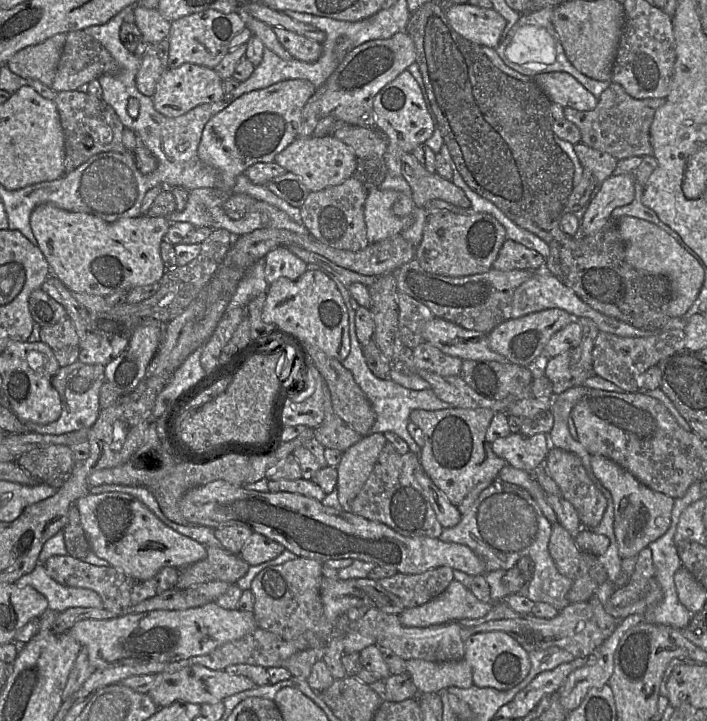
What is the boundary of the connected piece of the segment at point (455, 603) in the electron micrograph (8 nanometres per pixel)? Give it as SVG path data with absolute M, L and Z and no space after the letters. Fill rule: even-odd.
M453 580L439 596L423 605L405 609L398 616L405 627L428 627L452 620L482 618L493 604L480 601L469 588Z

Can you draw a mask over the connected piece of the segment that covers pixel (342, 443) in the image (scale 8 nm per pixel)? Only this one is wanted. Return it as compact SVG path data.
M326 384L323 392L324 419L318 427L314 428L314 437L325 448L344 452L350 446L360 441L363 436L352 429L334 412L330 392Z

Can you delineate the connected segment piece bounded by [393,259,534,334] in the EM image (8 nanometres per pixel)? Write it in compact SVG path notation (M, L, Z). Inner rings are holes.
M416 259L401 265L393 273L397 291L403 292L428 307L435 318L457 324L467 330L486 334L512 318L514 291L534 274L533 271L500 271L491 268L481 274L450 277L427 272Z

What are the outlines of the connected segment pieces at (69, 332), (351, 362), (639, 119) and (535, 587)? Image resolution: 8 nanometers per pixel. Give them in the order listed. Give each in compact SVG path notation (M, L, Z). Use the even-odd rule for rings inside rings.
M69 317L52 326L40 326L40 341L52 349L60 367L78 360L79 337Z
M324 272L336 285L338 291L340 292L345 306L347 308L349 317L349 336L350 336L350 351L345 360L341 362L342 366L348 369L357 385L360 387L362 392L365 394L367 399L370 401L373 410L376 414L376 420L371 428L371 433L385 433L392 432L397 434L401 439L403 439L409 447L410 452L419 455L421 447L415 442L412 436L407 430L407 425L409 421L409 415L413 410L427 410L427 411L437 411L451 408L448 403L440 400L431 389L426 390L411 390L397 384L388 379L377 378L371 370L368 368L365 361L362 345L358 341L356 336L355 328L355 310L350 304L350 294L347 288L332 274L327 274Z
M611 83L600 95L597 106L590 111L565 107L564 118L574 123L581 132L581 142L606 152L617 160L632 156L653 155L650 142L650 126L656 110L664 105L666 98L635 99L617 83Z
M496 478L485 488L470 506L461 514L460 522L450 528L443 528L439 540L468 546L486 565L486 571L507 571L523 556L533 561L533 574L525 585L524 595L532 602L545 602L563 610L568 604L567 594L572 580L560 574L552 559L548 543L552 524L542 514L531 495L516 484Z

